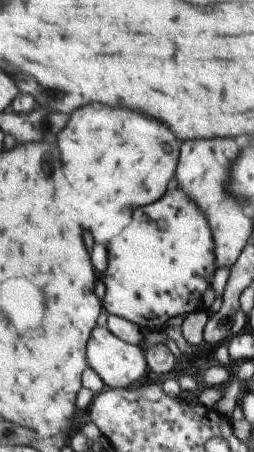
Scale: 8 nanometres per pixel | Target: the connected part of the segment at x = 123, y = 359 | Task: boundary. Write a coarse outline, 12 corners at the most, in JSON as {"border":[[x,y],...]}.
{"border":[[95,325],[86,364],[105,388],[127,388],[145,374],[139,346]]}

